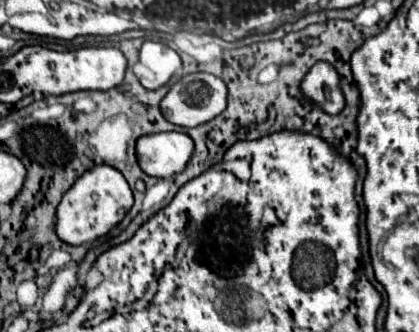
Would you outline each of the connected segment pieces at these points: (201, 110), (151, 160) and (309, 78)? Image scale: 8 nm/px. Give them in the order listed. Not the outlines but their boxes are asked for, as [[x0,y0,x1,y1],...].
[[160,72,228,128],[136,132,194,178],[300,62,344,114]]

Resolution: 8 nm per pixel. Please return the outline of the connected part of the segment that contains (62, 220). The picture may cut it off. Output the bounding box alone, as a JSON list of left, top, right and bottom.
[56,164,134,246]

